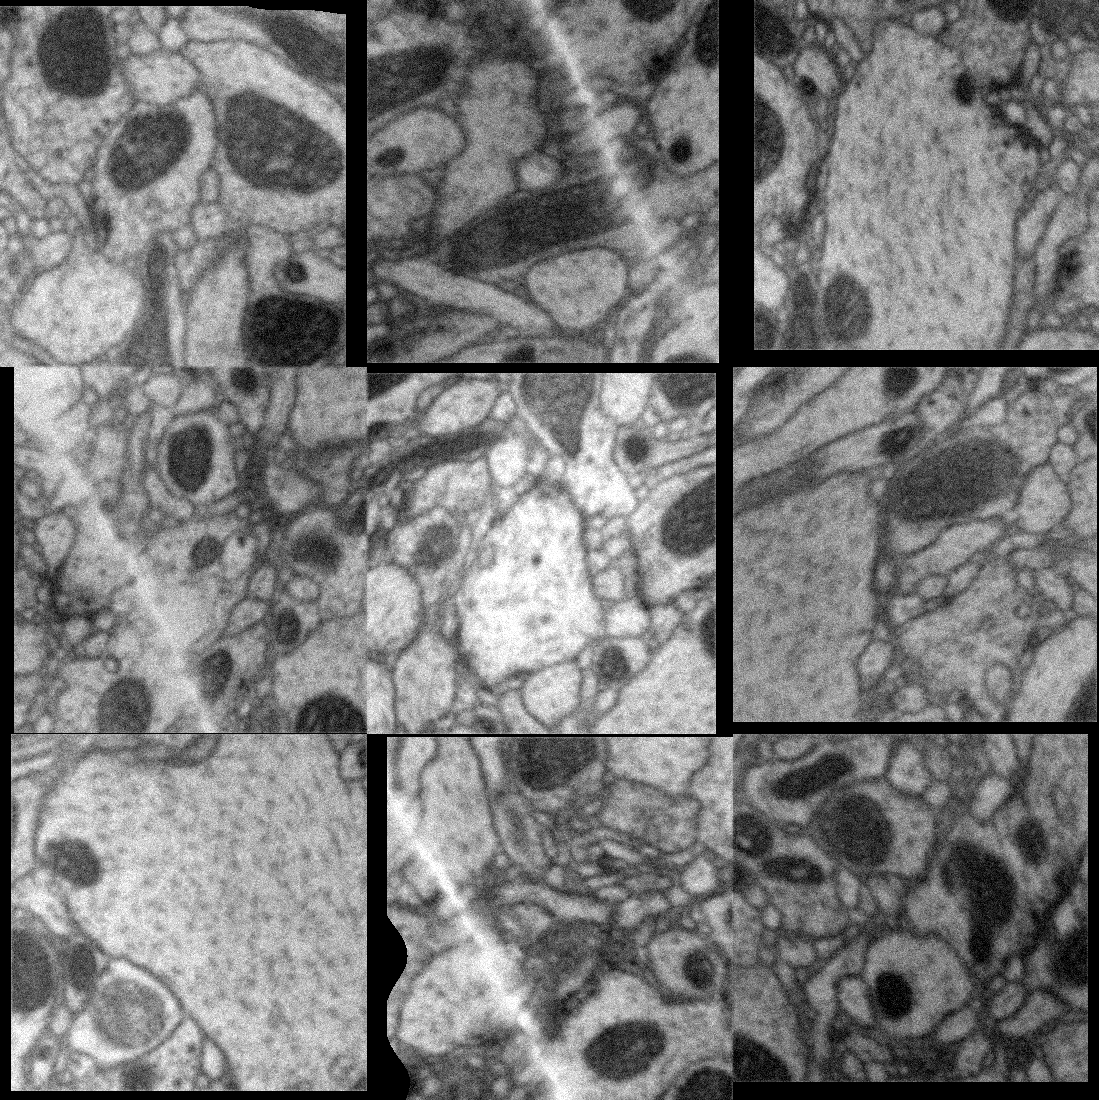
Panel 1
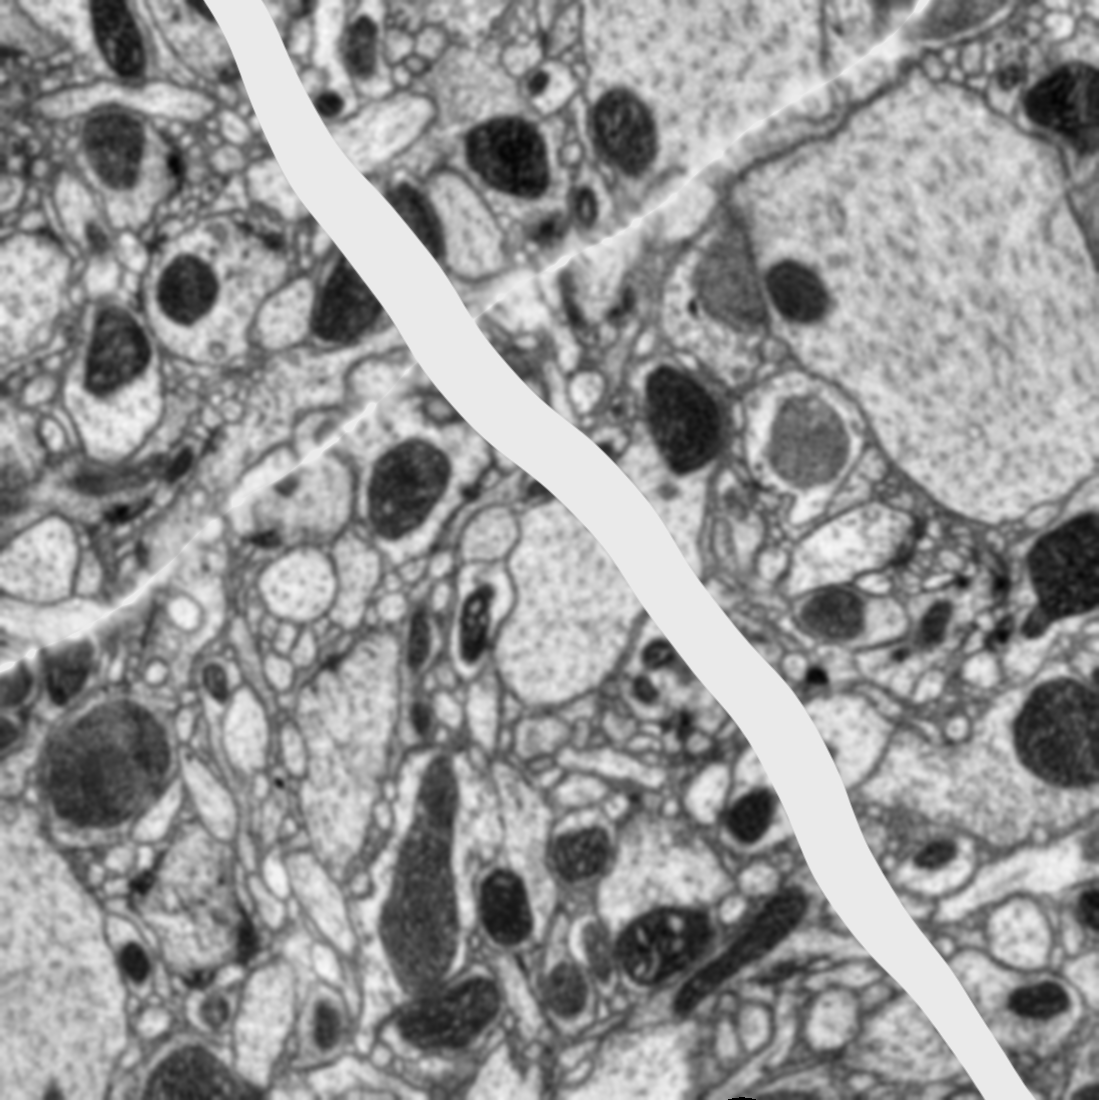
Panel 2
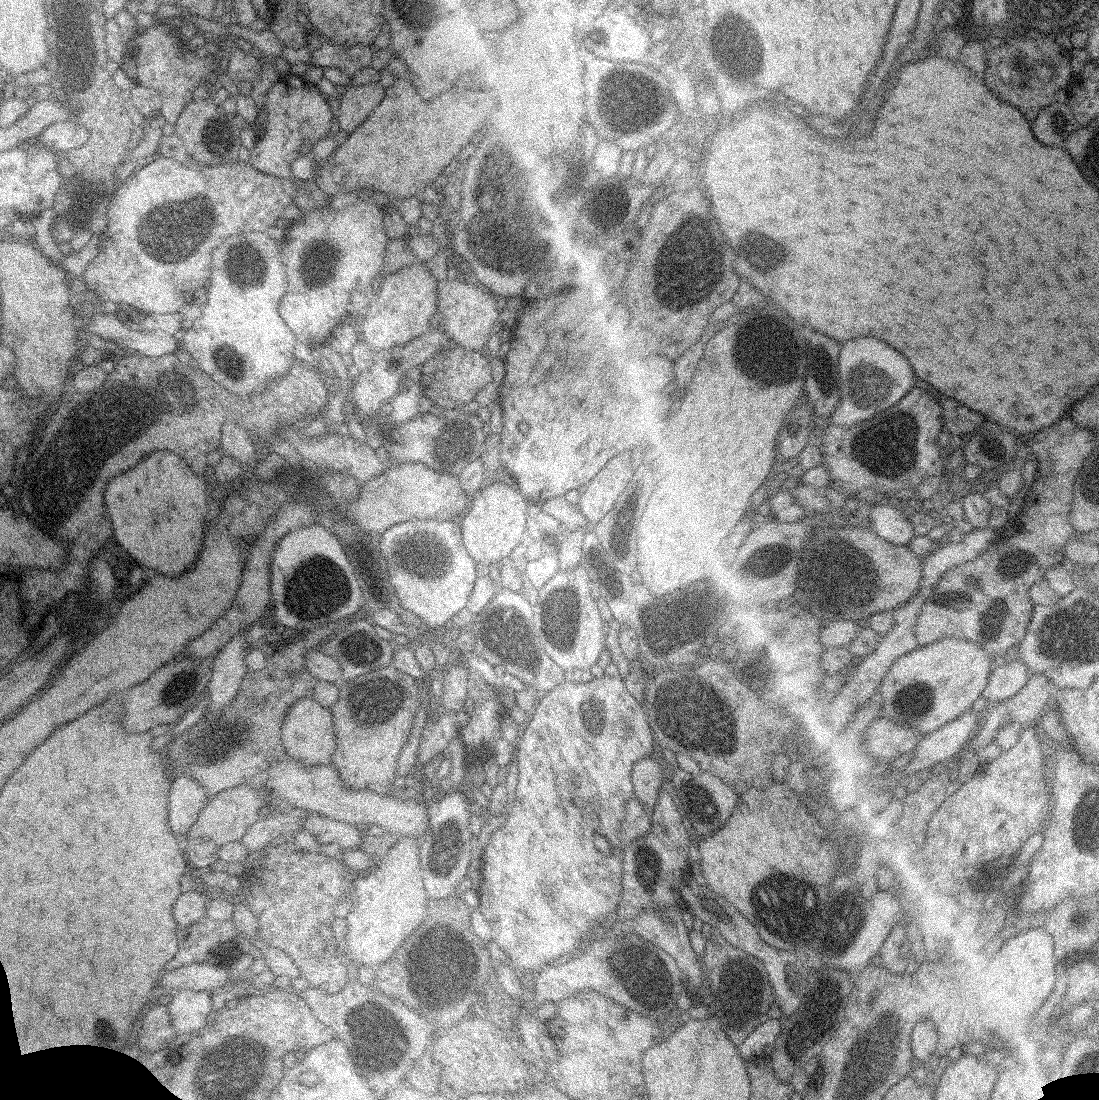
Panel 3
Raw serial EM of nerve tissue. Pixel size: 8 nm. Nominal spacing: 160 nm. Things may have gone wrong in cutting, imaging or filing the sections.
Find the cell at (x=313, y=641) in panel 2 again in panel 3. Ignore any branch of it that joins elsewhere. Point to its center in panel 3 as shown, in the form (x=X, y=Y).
(x=480, y=598)

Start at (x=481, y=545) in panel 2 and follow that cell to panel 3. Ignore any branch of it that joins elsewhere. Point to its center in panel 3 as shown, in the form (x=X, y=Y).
(x=603, y=492)

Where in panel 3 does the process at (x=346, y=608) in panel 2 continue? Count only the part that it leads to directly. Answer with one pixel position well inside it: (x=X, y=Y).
(x=493, y=526)

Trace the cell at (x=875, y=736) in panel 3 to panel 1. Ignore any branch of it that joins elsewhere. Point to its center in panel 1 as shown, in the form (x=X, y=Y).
(x=854, y=1002)

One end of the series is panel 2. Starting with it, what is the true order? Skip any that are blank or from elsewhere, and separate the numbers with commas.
2, 1, 3

